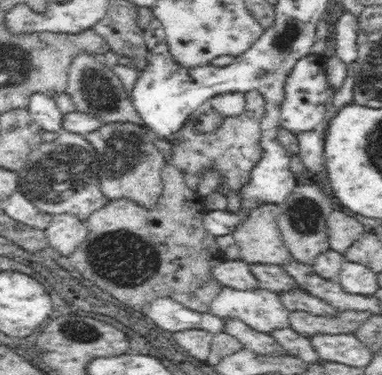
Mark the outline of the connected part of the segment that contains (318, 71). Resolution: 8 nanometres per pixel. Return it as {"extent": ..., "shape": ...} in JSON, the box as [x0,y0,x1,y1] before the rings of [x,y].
{"extent":[280,54,329,134],"shape":[[[309,54],[296,62],[295,69],[288,75],[285,99],[280,109],[281,126],[293,134],[320,130],[326,119],[329,83],[326,79],[323,57]]]}

